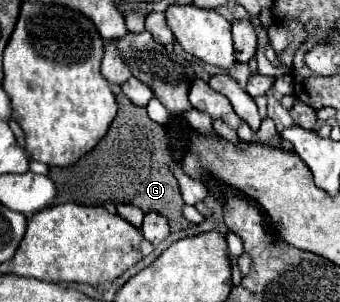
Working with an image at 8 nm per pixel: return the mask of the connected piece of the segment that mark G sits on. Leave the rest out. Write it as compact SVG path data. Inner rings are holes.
M118 96L116 102L120 106L118 114L100 144L68 168L50 168L48 176L58 188L58 196L54 202L76 202L82 206L102 206L104 202L112 202L116 206L132 204L142 208L144 212L164 214L170 224L170 232L196 226L182 216L184 200L170 168L174 158L168 144L170 138L166 128L152 122L146 114L146 108L132 104L126 96ZM134 156L140 160L130 162L130 158Z

